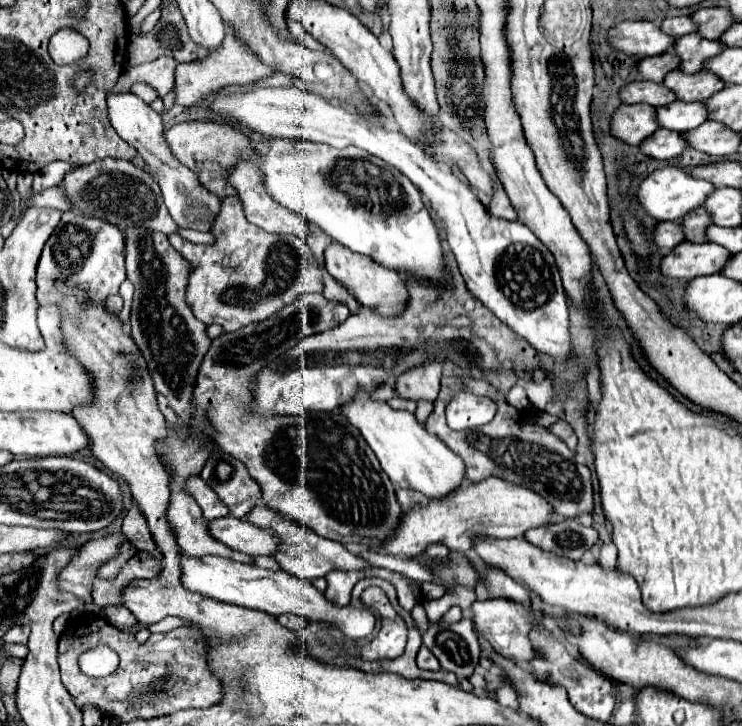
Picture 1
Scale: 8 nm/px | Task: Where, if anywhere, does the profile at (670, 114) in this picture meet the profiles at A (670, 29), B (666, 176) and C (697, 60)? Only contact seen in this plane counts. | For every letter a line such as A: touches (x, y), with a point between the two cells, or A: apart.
A: apart
B: apart
C: apart

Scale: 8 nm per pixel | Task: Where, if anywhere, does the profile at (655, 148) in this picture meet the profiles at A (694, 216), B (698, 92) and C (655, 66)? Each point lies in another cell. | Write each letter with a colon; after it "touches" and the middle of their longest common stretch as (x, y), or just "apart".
A: apart
B: apart
C: apart

